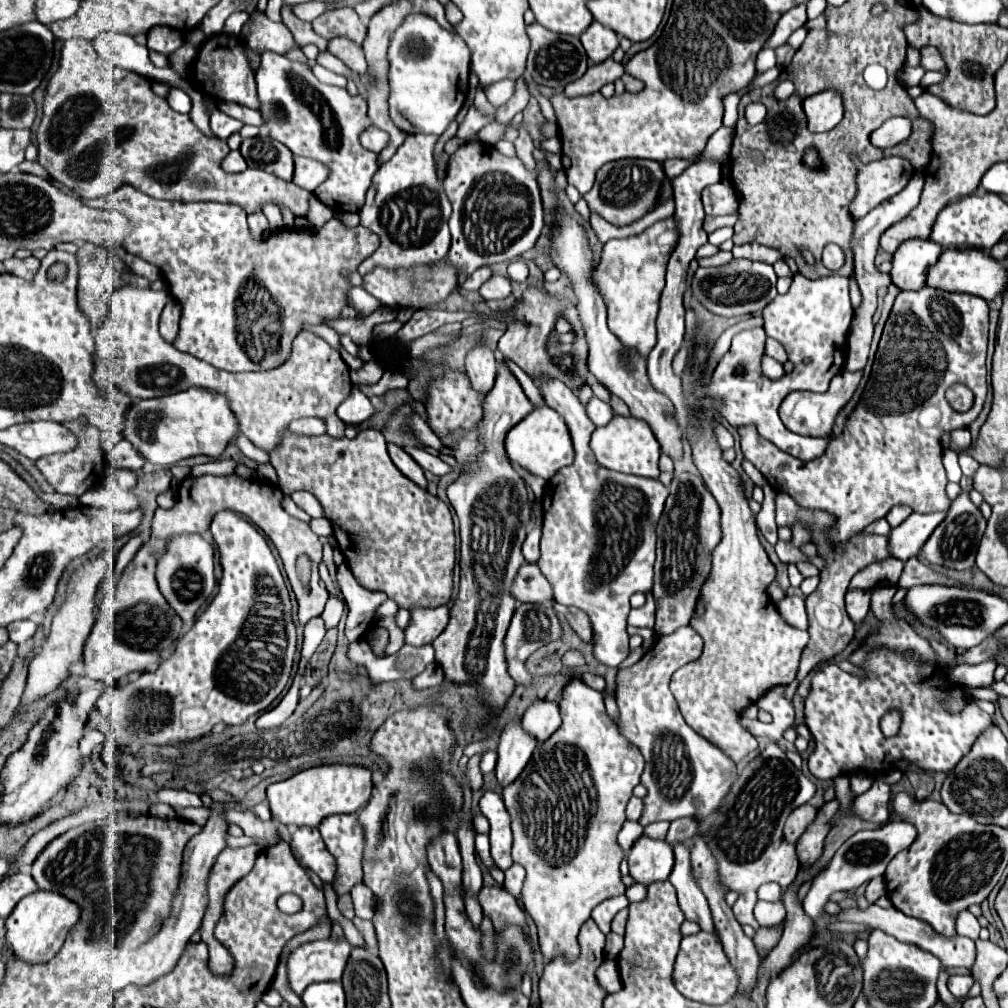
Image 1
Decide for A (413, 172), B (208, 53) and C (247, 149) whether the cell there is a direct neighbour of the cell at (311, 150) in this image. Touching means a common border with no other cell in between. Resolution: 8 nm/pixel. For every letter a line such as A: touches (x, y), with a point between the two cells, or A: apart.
A: touches (369, 188)
B: touches (257, 92)
C: touches (281, 143)

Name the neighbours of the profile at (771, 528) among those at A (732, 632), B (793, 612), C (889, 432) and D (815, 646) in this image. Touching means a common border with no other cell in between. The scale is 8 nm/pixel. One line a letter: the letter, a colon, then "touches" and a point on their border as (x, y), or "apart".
A: touches (756, 523)
B: apart
C: touches (772, 487)
D: touches (775, 510)

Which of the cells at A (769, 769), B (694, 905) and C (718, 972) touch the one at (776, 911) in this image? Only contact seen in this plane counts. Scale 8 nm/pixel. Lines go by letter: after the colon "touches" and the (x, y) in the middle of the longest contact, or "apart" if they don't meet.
A: touches (754, 915)
B: apart
C: apart

